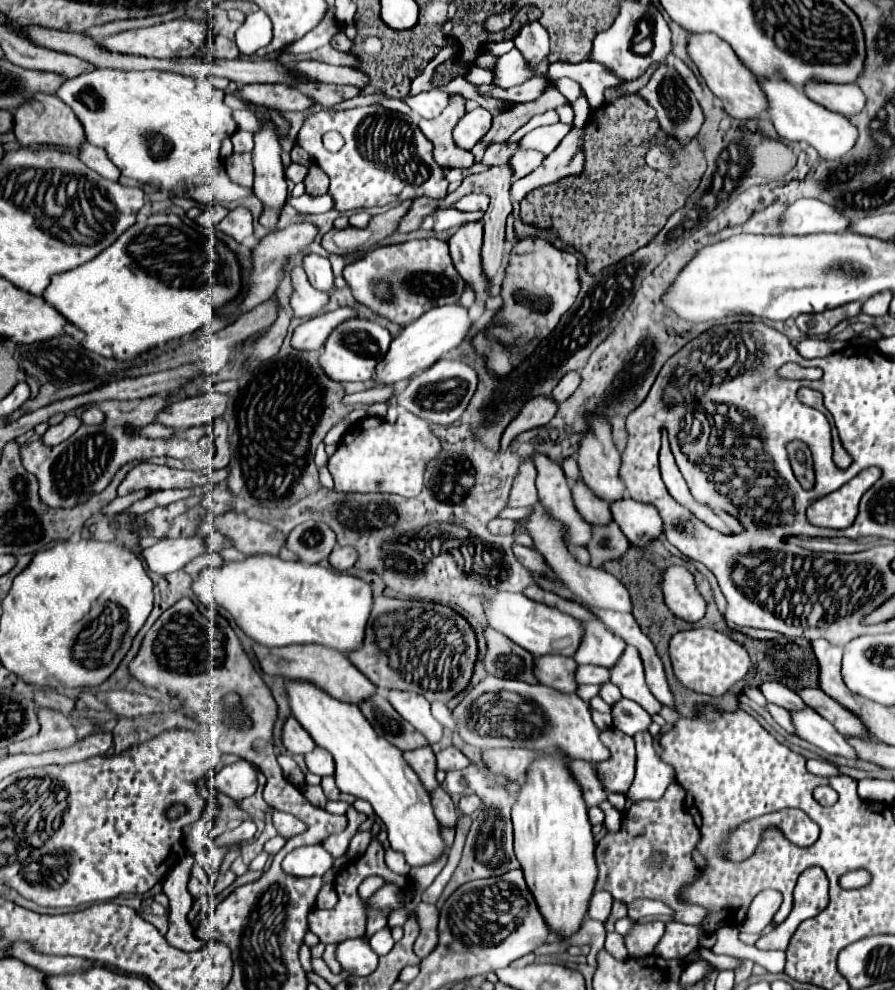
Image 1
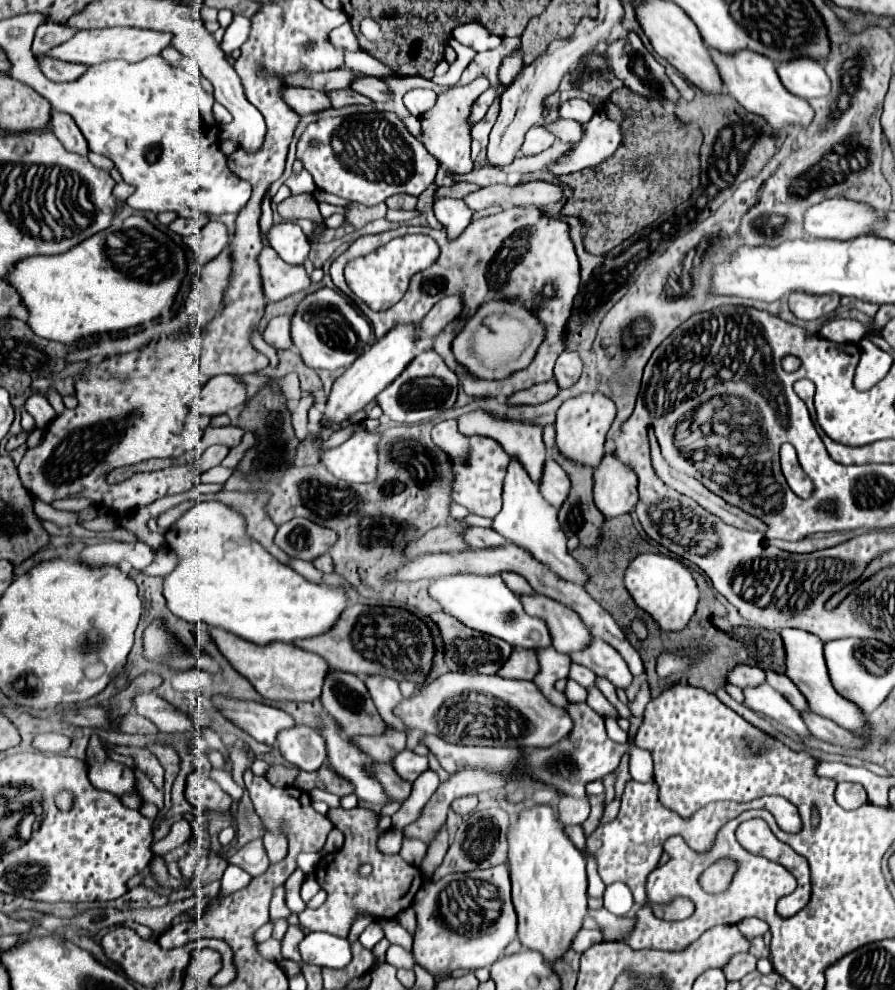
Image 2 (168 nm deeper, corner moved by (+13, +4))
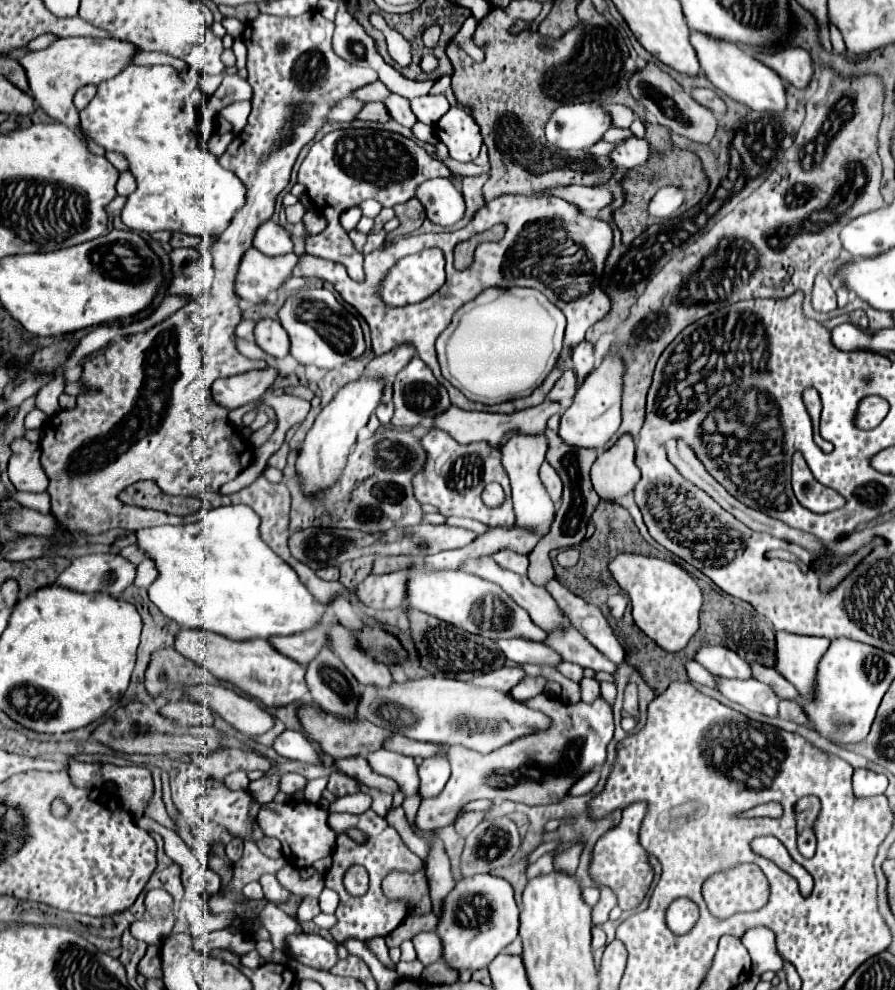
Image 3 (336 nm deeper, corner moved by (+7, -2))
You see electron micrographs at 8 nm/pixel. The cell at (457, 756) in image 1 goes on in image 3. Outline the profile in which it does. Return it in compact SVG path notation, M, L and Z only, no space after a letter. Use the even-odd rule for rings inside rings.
M379 749L375 753L369 753L367 761L377 773L383 773L395 779L405 797L419 795L419 773L417 773L417 765L413 757L393 753L387 749Z

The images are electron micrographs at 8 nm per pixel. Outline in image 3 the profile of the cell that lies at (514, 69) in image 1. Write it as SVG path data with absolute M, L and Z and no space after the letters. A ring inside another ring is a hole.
M453 105L437 123L435 133L439 141L443 141L449 149L449 155L455 161L469 163L475 161L479 155L479 149L483 145L479 125L475 119L471 119L461 107Z

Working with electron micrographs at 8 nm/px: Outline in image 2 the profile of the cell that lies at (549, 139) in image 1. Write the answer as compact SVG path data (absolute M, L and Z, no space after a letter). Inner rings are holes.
M557 119L557 121L553 121L553 123L547 123L545 127L549 127L549 129L557 135L557 139L559 139L559 141L565 141L565 143L567 143L567 141L577 143L577 141L581 141L583 135L585 135L583 125L571 121L571 119Z

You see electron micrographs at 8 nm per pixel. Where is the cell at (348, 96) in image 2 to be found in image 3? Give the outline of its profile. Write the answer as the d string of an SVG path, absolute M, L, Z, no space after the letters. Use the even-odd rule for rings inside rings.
M365 103L363 109L359 111L359 119L385 123L385 121L389 121L391 117L389 117L389 113L387 113L387 109L385 109L383 103Z

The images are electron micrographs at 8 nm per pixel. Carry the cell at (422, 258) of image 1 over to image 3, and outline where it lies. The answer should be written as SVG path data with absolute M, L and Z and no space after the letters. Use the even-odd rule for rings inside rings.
M503 195L503 197L489 201L481 211L477 211L475 219L465 229L451 231L451 233L407 235L387 247L367 253L365 255L365 273L367 273L365 283L355 283L342 264L325 261L319 257L309 257L309 255L303 255L299 259L293 275L297 275L297 277L315 275L315 277L331 281L335 285L337 293L347 303L351 303L367 321L367 325L371 329L371 341L373 341L375 355L383 355L401 343L413 343L417 349L417 357L421 357L433 369L435 377L441 377L441 369L439 369L439 361L437 361L437 353L435 353L435 341L437 341L439 333L443 333L443 329L447 329L453 313L459 307L463 307L467 301L473 301L483 289L489 289L489 287L501 287L501 289L535 287L535 289L539 289L567 317L567 339L563 343L561 357L559 357L555 369L543 381L543 385L539 385L539 389L535 389L529 397L521 397L515 401L503 401L503 405L479 405L479 403L467 401L467 397L463 397L463 393L459 393L453 385L447 385L451 401L455 405L459 405L461 409L491 411L491 413L515 413L519 409L527 409L527 407L535 407L535 405L543 403L543 399L547 397L547 393L551 391L555 381L561 377L561 373L567 371L569 351L573 351L585 339L585 331L591 325L595 325L599 319L603 319L607 315L609 297L601 291L599 279L603 273L605 257L611 249L611 241L613 241L613 233L611 233L609 223L579 213L577 207L573 207L571 203L567 203L559 197ZM499 223L503 223L507 227L505 237L497 243L483 243L481 247L477 247L475 263L465 271L457 271L453 267L455 245L461 241L467 241L473 235L477 235L485 229L491 229L493 225L499 225ZM421 247L439 247L445 253L445 259L447 259L445 285L437 293L433 293L431 297L427 297L415 305L407 305L407 307L381 305L379 299L373 295L373 285L377 285L379 279L385 277L387 269L391 265L395 265L401 257L417 253L417 251L421 251Z

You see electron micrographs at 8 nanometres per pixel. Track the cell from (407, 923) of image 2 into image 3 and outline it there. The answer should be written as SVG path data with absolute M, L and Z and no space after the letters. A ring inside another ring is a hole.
M433 931L417 933L413 937L413 945L415 945L415 951L417 951L417 959L423 965L431 965L437 959L441 959L441 941Z

